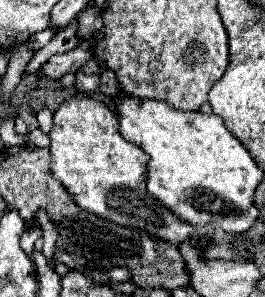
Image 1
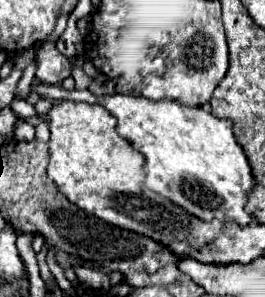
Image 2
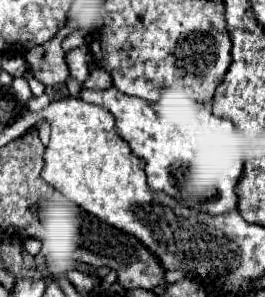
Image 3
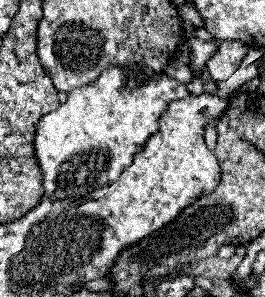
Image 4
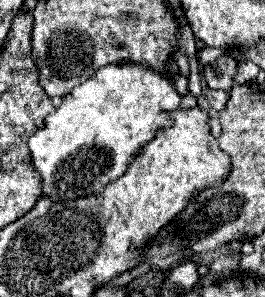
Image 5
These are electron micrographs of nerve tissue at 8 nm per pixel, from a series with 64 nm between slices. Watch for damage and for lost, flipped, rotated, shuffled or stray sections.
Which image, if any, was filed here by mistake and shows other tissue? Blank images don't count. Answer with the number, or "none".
none

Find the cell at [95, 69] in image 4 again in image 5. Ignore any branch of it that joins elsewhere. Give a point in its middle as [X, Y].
[88, 24]

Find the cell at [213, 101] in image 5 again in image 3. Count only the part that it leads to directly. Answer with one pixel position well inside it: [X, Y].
[37, 105]

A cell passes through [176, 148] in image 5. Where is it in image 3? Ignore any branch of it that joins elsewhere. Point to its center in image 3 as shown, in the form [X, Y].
[87, 162]

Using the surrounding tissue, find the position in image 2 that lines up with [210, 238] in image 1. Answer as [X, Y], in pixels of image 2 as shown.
[210, 235]

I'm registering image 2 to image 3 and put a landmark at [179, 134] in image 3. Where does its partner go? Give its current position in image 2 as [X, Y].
[178, 134]

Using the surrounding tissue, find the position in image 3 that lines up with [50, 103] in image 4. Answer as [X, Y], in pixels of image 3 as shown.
[222, 110]

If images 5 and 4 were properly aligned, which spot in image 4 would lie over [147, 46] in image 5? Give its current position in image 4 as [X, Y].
[152, 39]

